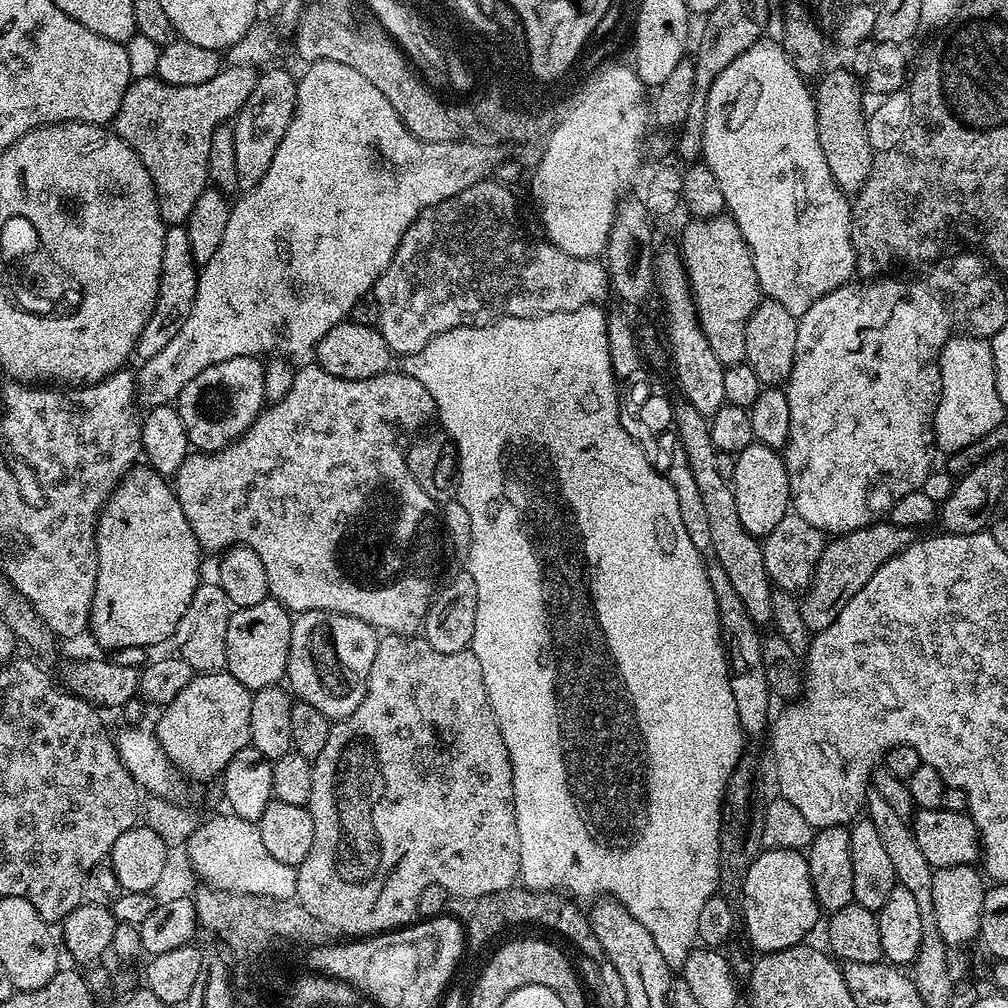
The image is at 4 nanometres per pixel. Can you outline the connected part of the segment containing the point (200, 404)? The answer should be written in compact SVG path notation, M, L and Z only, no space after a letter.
M235 356L226 362L206 366L191 380L174 401L174 407L186 426L189 445L198 452L220 452L231 446L266 407L264 367L255 356Z

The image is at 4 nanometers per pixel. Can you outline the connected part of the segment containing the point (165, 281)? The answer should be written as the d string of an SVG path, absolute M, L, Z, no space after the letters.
M168 226L164 230L164 245L162 246L162 274L158 286L158 298L146 326L136 343L135 355L141 361L148 360L158 350L163 350L168 343L182 330L186 318L190 318L190 306L194 306L196 297L196 282L198 265L190 250L190 238L187 227Z

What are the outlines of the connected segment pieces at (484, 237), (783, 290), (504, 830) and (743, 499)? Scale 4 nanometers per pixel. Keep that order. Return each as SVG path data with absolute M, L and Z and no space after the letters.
M482 180L433 208L425 208L406 230L390 266L376 280L378 327L397 357L411 358L435 336L455 328L481 328L506 316L530 318L578 310L591 304L600 306L610 296L608 269L599 259L579 260L544 238L523 240L516 229L516 200L510 189L494 181Z
M761 38L758 42L754 42L754 46L750 46L750 50L738 54L738 58L734 58L734 62L730 62L730 66L726 66L722 70L722 74L718 74L718 78L714 78L706 98L702 160L714 173L714 178L718 178L718 187L722 190L724 207L735 220L738 230L742 230L742 234L750 246L761 293L767 299L773 300L783 309L788 310L790 314L799 318L806 314L806 310L810 310L810 306L814 306L814 302L818 302L818 298L826 298L826 294L838 290L857 275L856 251L852 245L852 206L849 197L834 182L834 178L830 174L830 166L826 166L826 154L822 154L822 146L818 142L816 101L813 89L804 85L807 84L805 77L800 76L798 70L794 70L794 66L779 39L768 39Z
M384 634L379 637L374 654L374 663L370 665L370 674L366 682L366 694L358 702L354 714L344 716L332 724L326 746L322 754L312 761L314 782L310 785L310 798L307 802L310 818L314 818L314 842L310 842L310 854L296 868L297 892L295 899L325 929L333 928L341 932L344 938L363 938L381 932L390 932L413 923L416 916L418 894L426 886L437 884L448 892L449 897L462 899L478 898L482 894L495 892L507 893L517 883L520 875L520 843L518 826L514 810L514 786L512 785L512 763L502 742L498 722L488 704L486 686L482 678L482 662L471 652L438 654L427 640L408 634Z
M755 442L746 446L746 450L735 453L735 457L734 474L730 483L734 502L738 506L738 518L742 518L742 526L746 526L746 530L751 536L763 538L768 536L770 530L774 530L774 526L778 526L778 522L782 522L782 518L789 515L790 512L792 495L790 494L790 482L788 481L788 471L784 465L784 457L777 449Z

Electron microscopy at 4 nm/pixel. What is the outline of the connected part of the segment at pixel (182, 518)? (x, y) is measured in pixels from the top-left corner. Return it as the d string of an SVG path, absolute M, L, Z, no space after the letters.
M133 468L112 491L111 498L100 511L100 521L96 523L98 578L90 632L96 635L97 642L109 650L130 646L152 650L163 640L171 641L178 622L182 622L182 614L186 614L186 606L190 606L196 587L202 582L200 556L201 546L196 541L194 530L190 530L190 522L186 522L186 514L182 514L173 485L153 468Z

